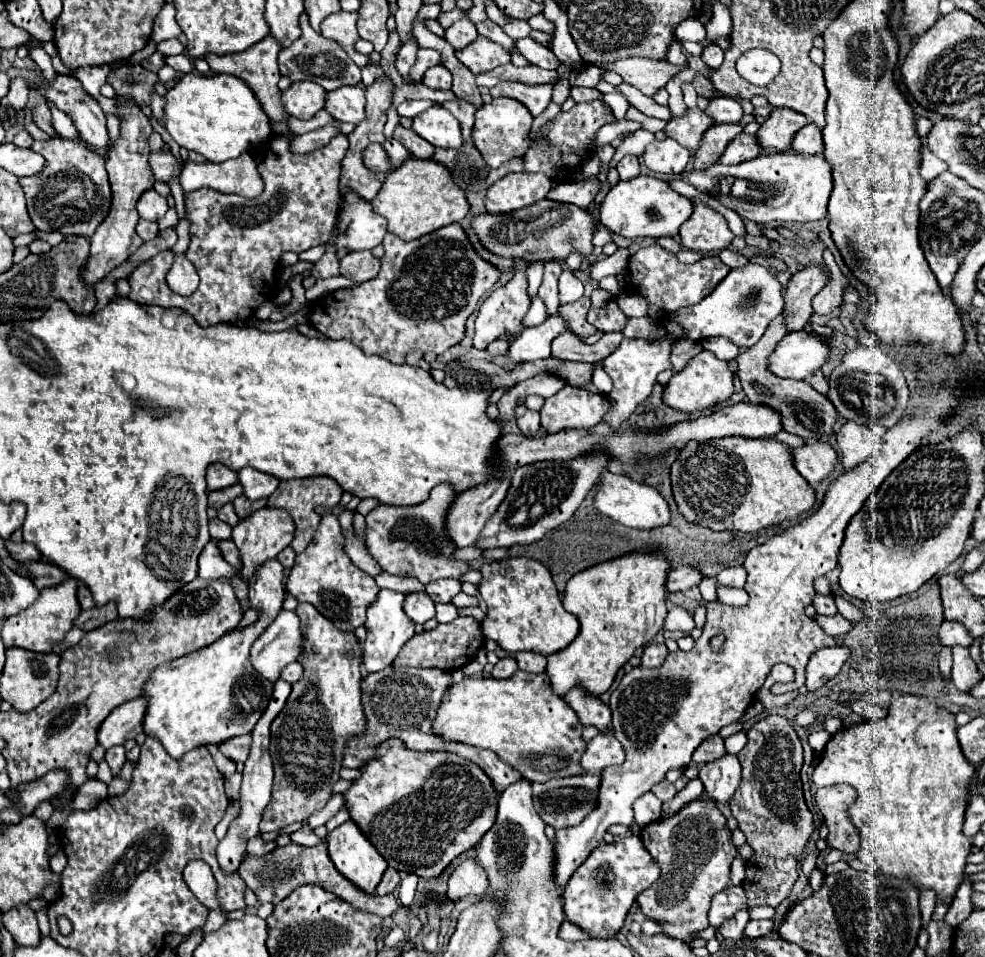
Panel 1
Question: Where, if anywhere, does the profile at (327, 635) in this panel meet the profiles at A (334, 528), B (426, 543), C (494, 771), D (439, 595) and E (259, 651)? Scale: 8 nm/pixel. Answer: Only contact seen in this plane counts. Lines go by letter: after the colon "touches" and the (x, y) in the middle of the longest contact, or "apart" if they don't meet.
A: touches (326, 617)
B: apart
C: touches (363, 710)
D: apart
E: touches (300, 632)

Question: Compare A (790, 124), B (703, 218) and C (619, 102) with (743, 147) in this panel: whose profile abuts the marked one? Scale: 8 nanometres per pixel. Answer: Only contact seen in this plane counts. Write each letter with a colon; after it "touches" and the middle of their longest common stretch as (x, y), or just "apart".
A: touches (761, 144)
B: apart
C: apart

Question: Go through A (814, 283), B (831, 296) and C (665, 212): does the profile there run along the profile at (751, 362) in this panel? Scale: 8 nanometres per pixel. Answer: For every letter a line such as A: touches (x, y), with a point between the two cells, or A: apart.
A: touches (784, 323)
B: apart
C: apart

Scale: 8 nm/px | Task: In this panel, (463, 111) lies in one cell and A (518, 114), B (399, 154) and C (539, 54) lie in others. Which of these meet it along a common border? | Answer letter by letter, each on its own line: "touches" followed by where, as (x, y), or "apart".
A: touches (473, 125)
B: apart
C: apart

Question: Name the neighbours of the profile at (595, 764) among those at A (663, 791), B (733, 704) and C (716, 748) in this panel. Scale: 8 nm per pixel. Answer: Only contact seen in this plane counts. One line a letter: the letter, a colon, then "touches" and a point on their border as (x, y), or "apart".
A: apart
B: touches (622, 746)
C: apart

